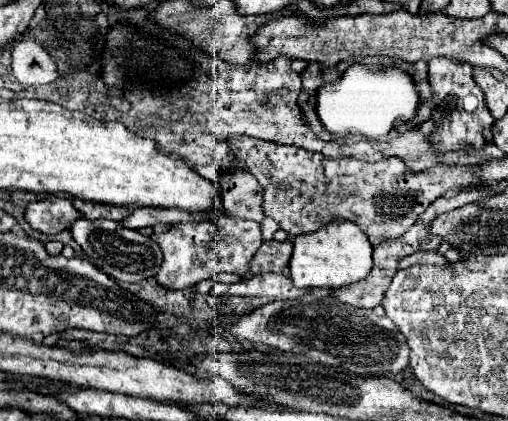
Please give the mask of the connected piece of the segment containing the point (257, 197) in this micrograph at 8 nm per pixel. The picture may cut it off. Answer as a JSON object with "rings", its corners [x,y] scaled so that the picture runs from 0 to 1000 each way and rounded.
{"rings":[[[480,399],[445,404],[433,451],[449,513],[488,518],[504,527],[520,523],[516,447],[488,404]]]}

